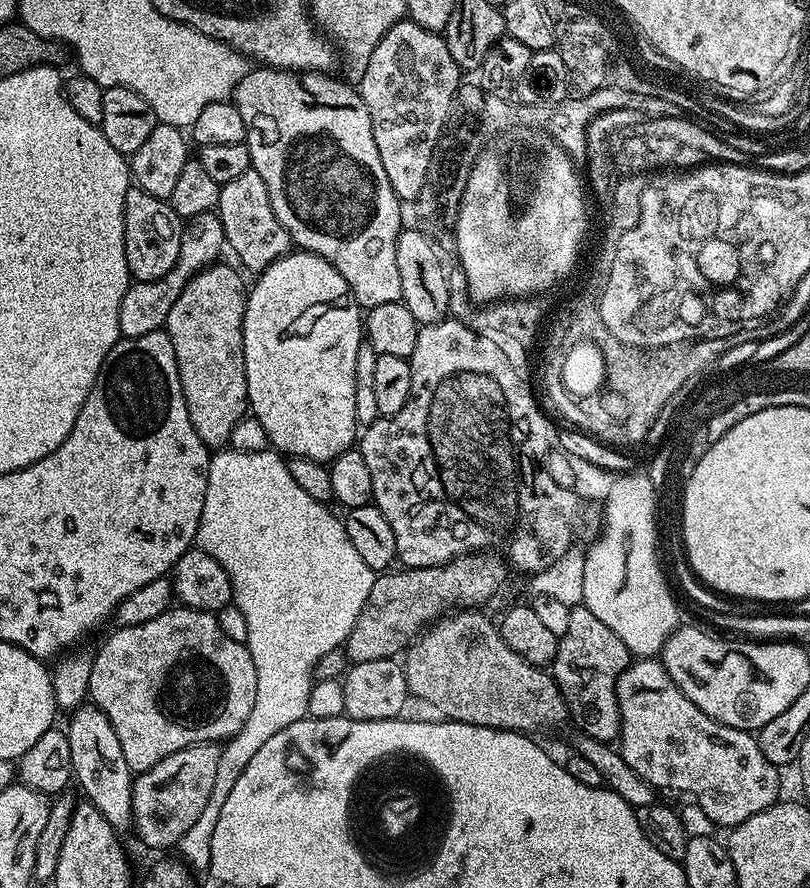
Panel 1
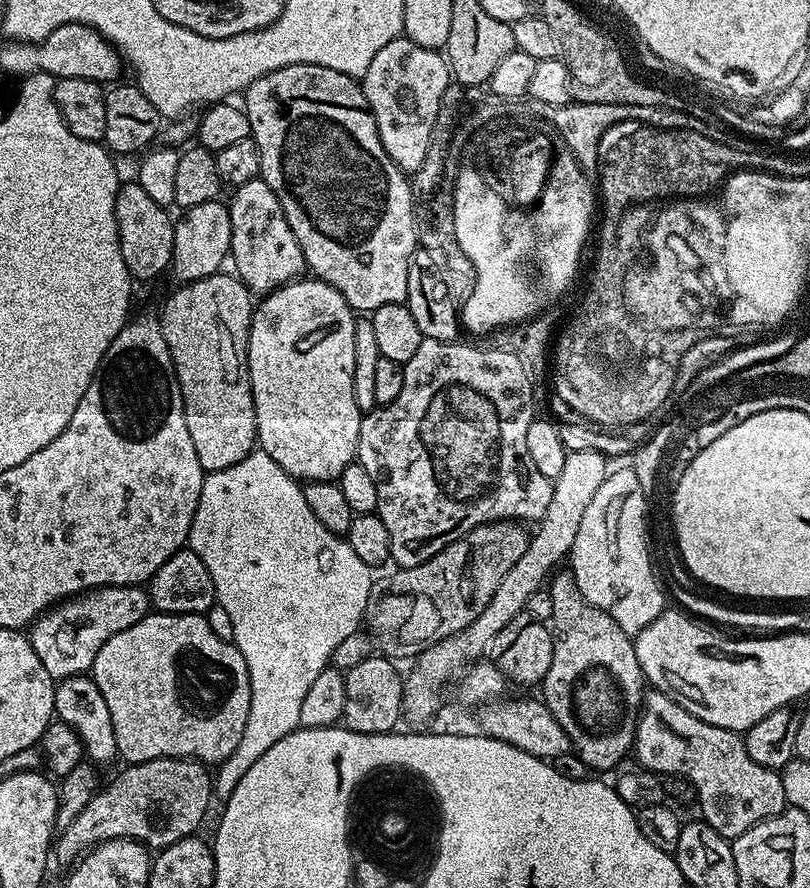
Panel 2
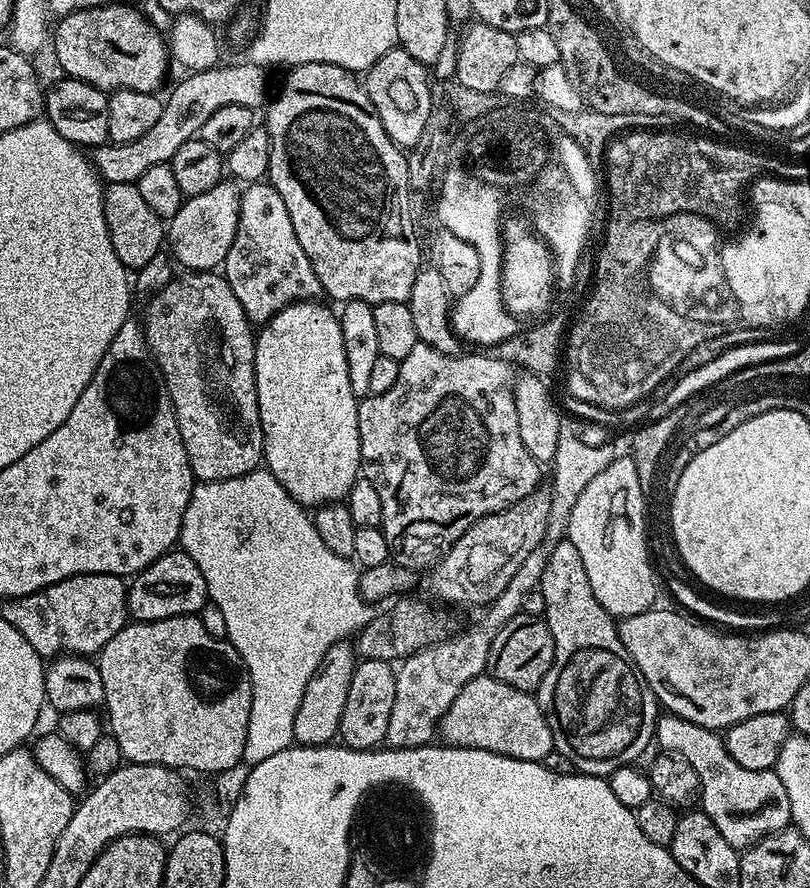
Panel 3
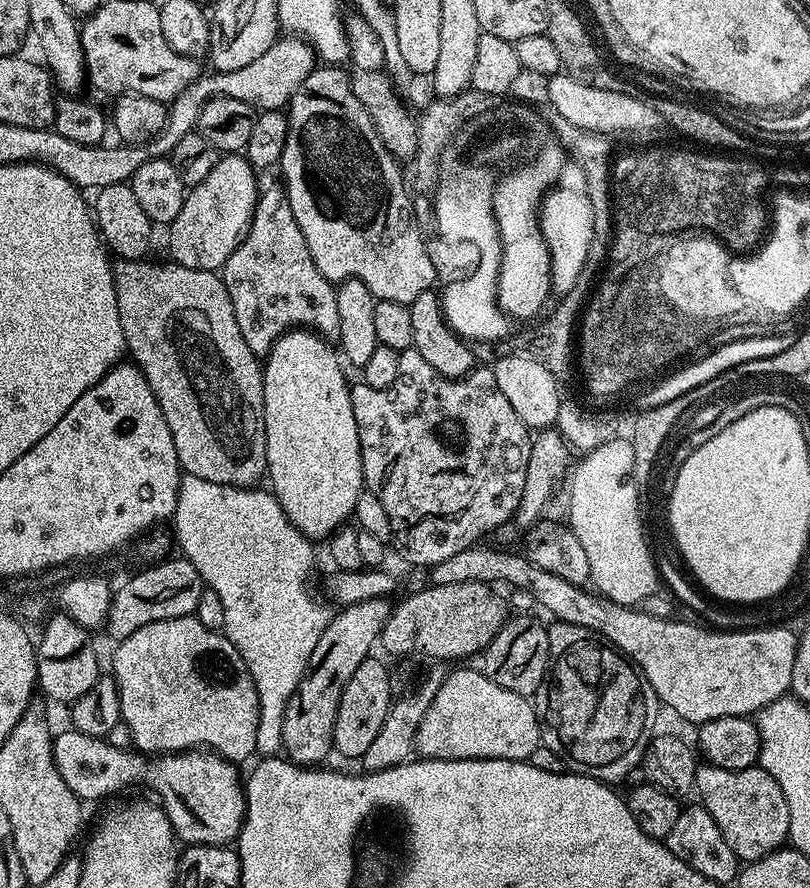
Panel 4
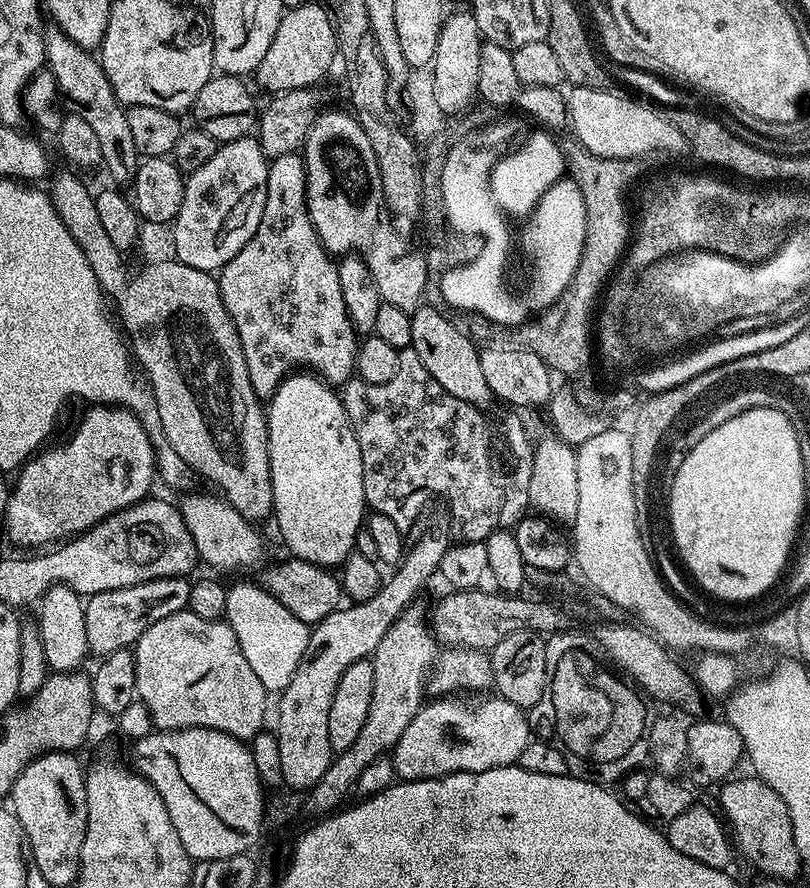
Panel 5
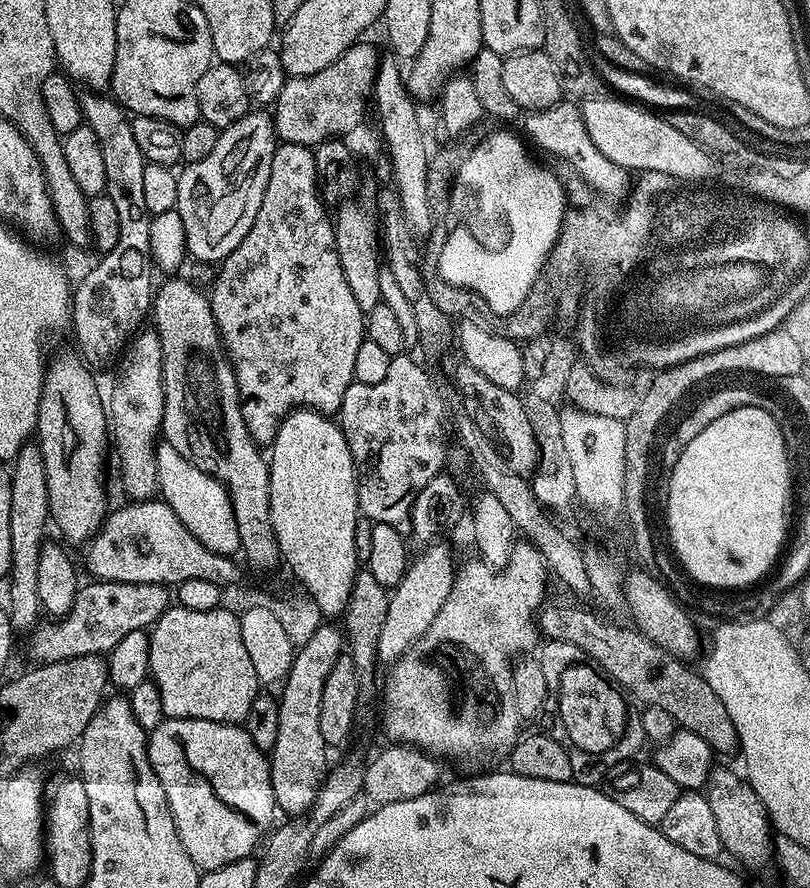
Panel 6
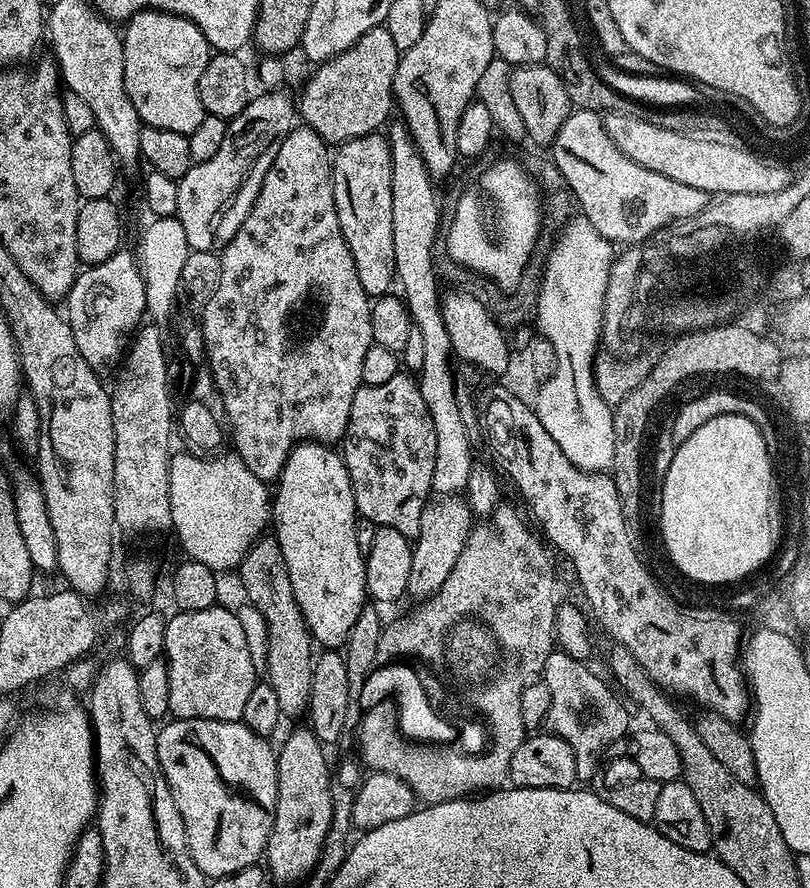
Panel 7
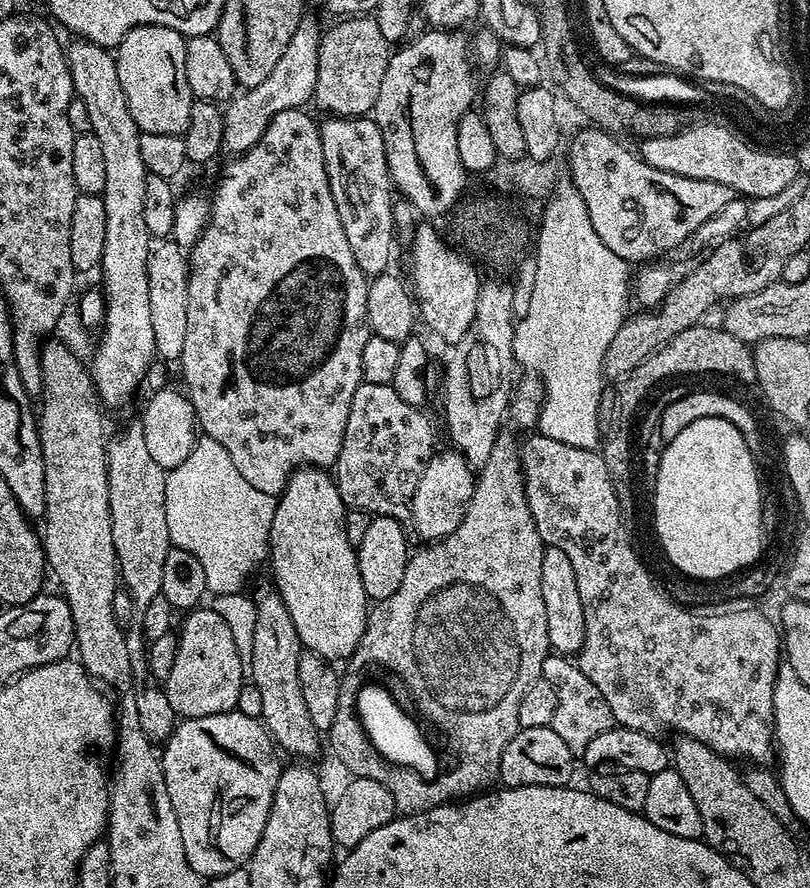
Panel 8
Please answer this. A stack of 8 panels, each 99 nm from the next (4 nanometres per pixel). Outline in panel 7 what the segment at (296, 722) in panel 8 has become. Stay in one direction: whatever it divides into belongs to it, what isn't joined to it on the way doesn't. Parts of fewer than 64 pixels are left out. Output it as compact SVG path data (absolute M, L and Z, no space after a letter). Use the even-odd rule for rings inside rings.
M261 535L250 545L240 562L238 573L244 596L248 599L245 601L266 620L266 662L263 671L268 672L266 683L278 697L278 710L285 717L303 717L308 711L310 698L314 641L294 598L294 586L290 586L290 574L286 574L286 562L275 535Z

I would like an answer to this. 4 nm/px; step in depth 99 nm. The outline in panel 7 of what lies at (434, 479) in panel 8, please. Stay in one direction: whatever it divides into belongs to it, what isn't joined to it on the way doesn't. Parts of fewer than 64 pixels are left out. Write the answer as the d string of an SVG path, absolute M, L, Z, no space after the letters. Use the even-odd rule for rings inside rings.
M459 495L432 498L425 503L420 515L420 535L415 537L412 549L410 582L407 590L409 597L427 598L442 586L442 582L446 582L446 577L454 568L454 562L464 549L473 527L473 512L468 507L468 501Z

